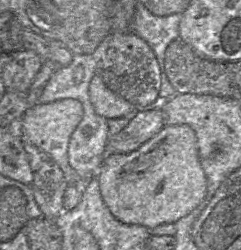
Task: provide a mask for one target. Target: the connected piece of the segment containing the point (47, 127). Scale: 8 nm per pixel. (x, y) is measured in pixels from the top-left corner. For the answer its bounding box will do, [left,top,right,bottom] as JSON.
[20,98,82,185]

